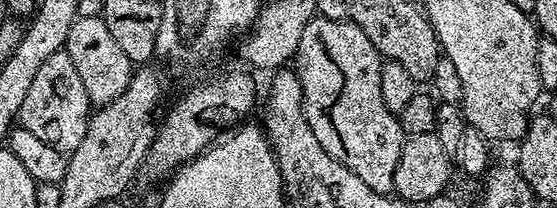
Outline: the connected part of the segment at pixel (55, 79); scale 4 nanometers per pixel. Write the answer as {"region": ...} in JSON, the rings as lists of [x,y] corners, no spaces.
{"region":[[[57,53],[50,56],[40,71],[36,71],[36,79],[32,79],[32,87],[28,87],[28,95],[24,95],[24,107],[18,113],[18,121],[21,128],[32,131],[36,139],[43,143],[48,143],[48,147],[56,147],[56,151],[67,155],[73,153],[76,147],[80,147],[80,139],[84,139],[86,124],[90,122],[92,106],[88,99],[88,91],[84,91],[84,83],[80,80],[80,75],[76,75],[76,66],[72,59],[65,53]]]}

